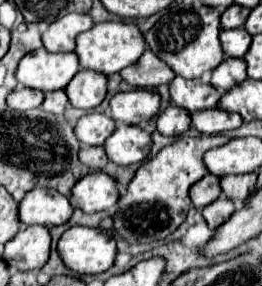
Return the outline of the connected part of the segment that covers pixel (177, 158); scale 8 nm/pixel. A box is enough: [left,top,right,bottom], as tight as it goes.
[115,134,231,244]

